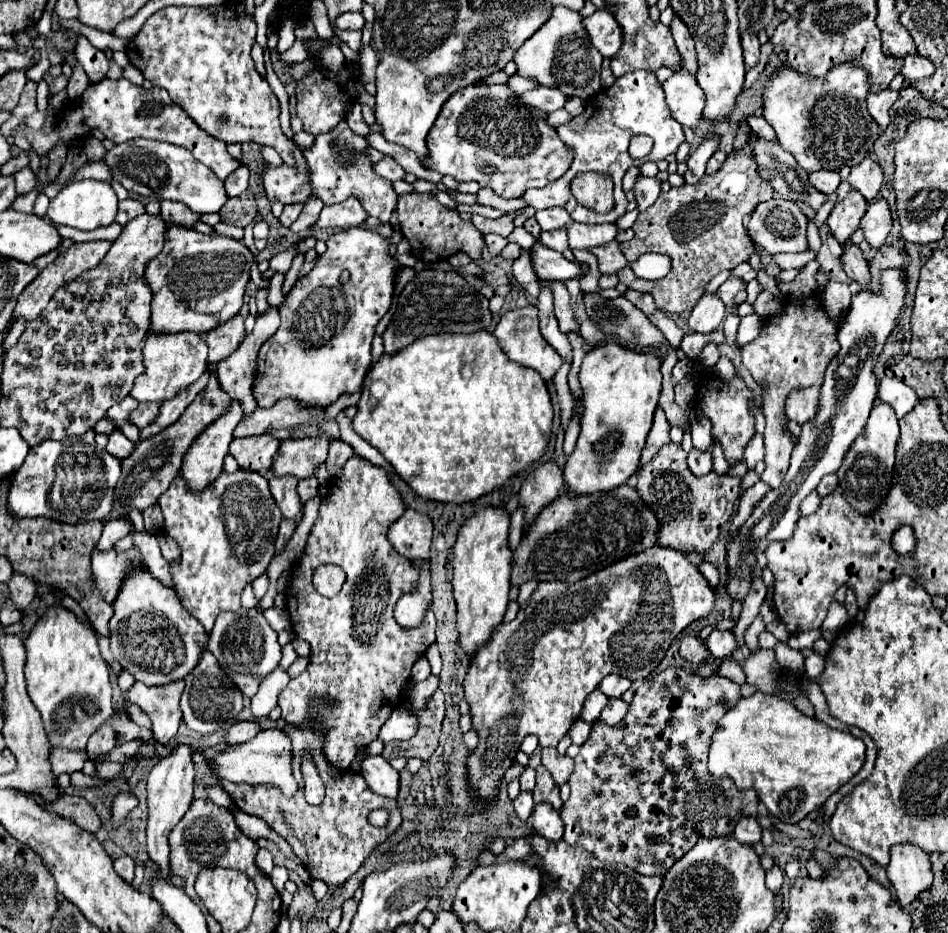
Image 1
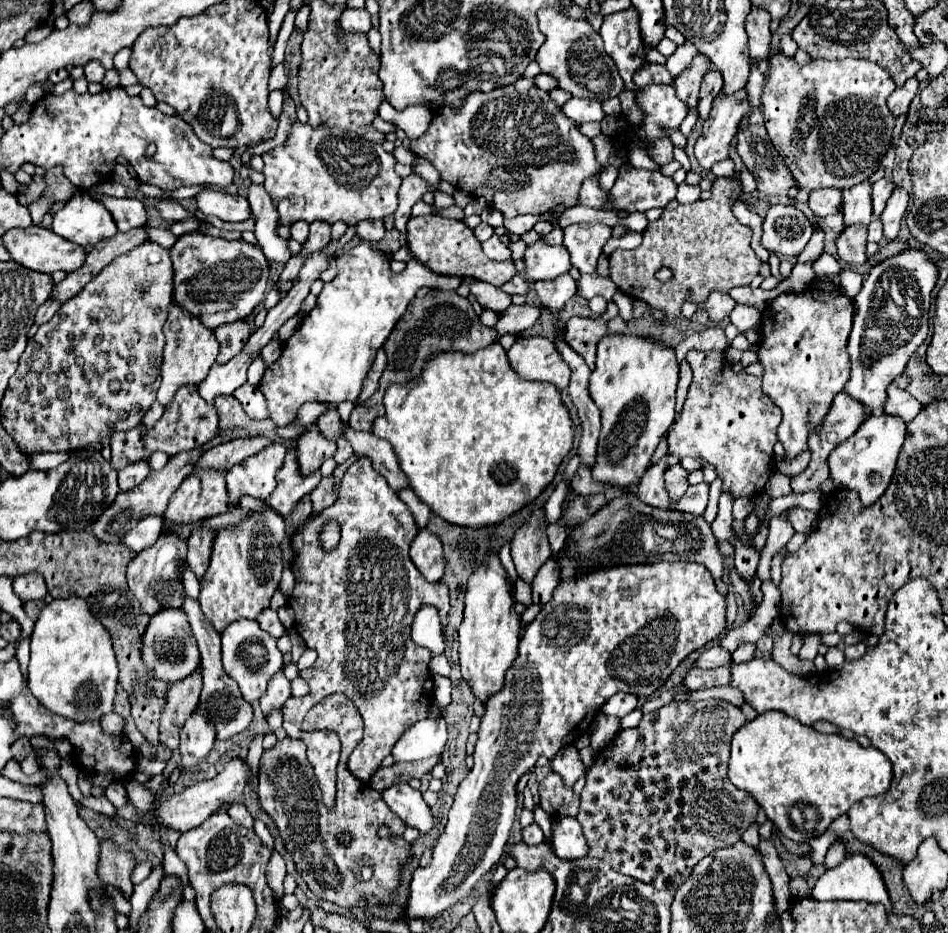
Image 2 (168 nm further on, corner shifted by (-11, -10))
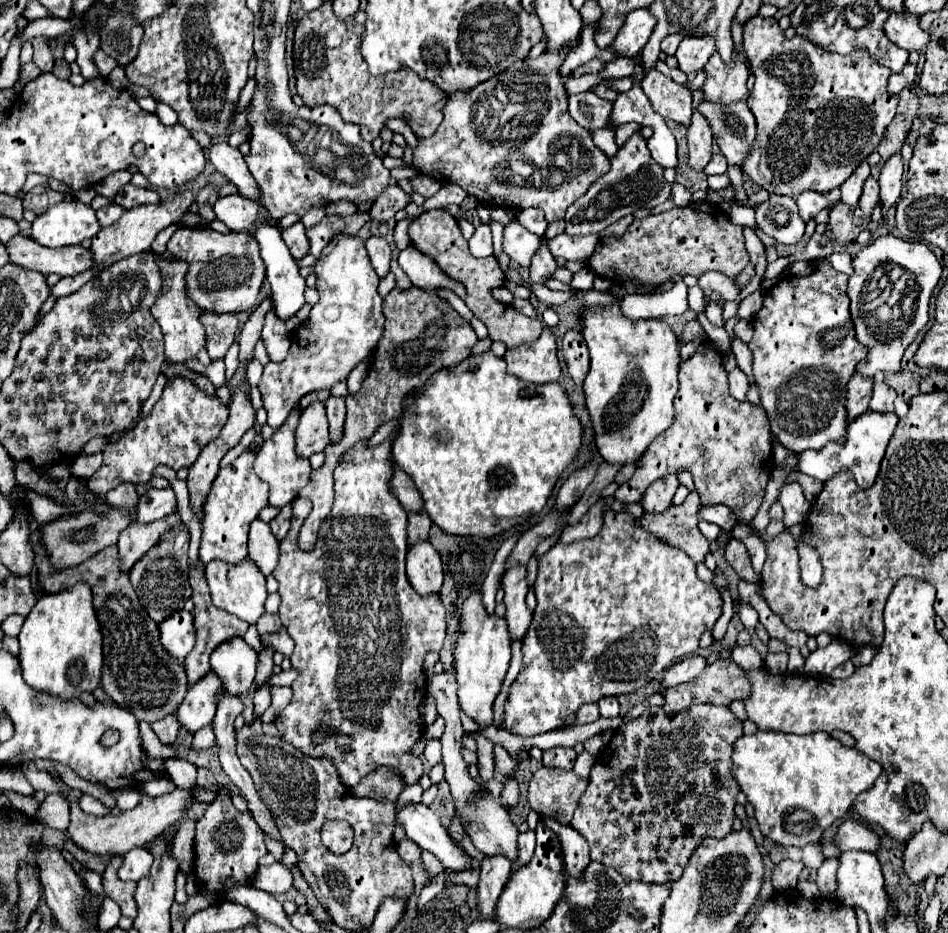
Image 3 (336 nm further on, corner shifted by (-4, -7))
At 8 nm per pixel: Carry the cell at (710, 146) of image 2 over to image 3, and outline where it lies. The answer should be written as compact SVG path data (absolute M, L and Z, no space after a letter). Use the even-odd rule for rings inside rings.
M714 52L704 70L708 78L702 90L708 102L730 106L730 104L748 100L750 96L750 90L746 88L748 68L746 68L746 62L738 54L734 54L732 64L724 64L720 56Z

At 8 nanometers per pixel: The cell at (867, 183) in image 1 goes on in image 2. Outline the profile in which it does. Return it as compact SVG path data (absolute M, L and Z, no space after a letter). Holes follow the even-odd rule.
M879 179L879 181L875 181L873 183L873 217L877 217L879 219L879 215L881 215L881 211L885 209L885 203L887 203L887 199L891 197L891 193L893 193L893 181L891 179Z

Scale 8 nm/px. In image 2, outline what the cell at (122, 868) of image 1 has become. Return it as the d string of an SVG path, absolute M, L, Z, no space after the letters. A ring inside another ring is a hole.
M149 859L137 863L137 867L135 867L133 873L131 873L131 881L133 881L133 885L139 885L143 879L147 879L149 873L151 873L151 869L153 869L153 863L151 863Z

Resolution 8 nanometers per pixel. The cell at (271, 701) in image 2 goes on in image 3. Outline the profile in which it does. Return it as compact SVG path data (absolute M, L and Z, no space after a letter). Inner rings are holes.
M266 648L266 650L262 650L262 652L260 652L260 662L258 662L256 680L254 680L258 688L264 688L264 686L268 686L268 682L270 682L272 668L274 668L272 654L274 654L274 650L272 650L272 648Z

